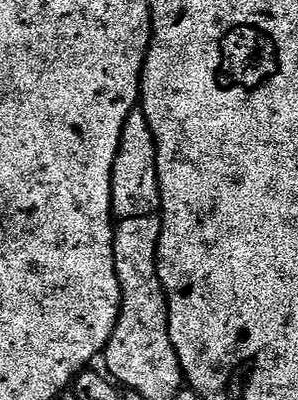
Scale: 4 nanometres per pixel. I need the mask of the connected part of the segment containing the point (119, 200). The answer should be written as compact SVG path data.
M137 106L131 111L129 118L125 118L117 158L113 162L111 211L114 219L121 221L125 218L153 216L160 211L160 208L157 150L155 149L153 130L145 118L142 107Z

